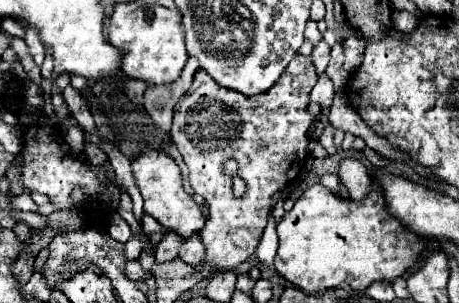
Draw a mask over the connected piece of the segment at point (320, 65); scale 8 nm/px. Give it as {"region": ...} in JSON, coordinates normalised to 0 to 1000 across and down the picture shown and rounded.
{"region":[[[697,135],[680,168],[680,208],[684,208],[684,228],[693,234],[693,248],[702,248],[710,234],[715,195],[719,195],[719,155]]]}

